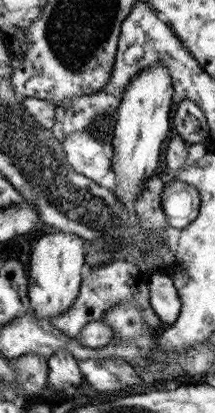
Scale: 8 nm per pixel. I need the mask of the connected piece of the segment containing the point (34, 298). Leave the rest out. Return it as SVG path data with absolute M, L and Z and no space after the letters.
M58 231L43 235L33 243L30 260L27 295L29 308L37 317L49 318L51 315L67 311L77 298L85 269L85 242L87 240L77 233Z

